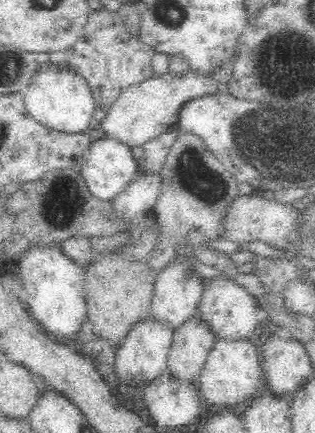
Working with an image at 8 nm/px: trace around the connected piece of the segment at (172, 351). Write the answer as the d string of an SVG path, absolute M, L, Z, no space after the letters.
M200 305L195 306L193 314L174 327L166 366L179 378L199 379L201 366L216 338L211 323L201 314Z

